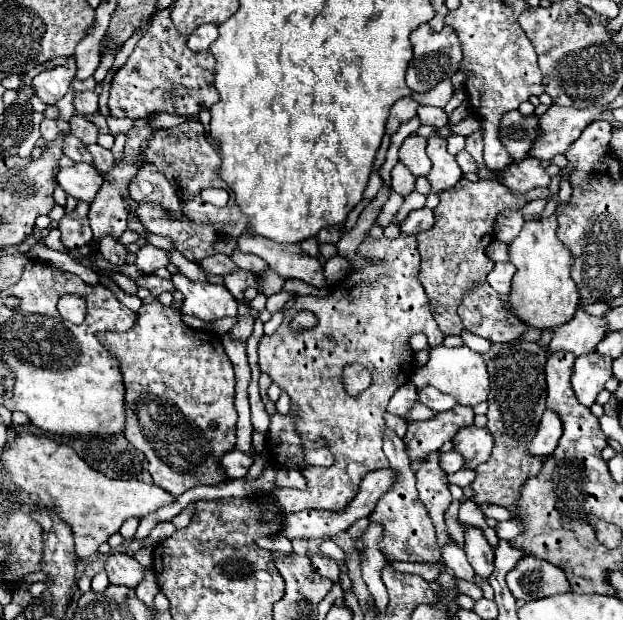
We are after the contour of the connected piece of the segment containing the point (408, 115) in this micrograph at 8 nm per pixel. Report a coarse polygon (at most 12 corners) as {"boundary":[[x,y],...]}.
{"boundary":[[411,97],[395,101],[385,125],[393,135],[401,123],[417,115],[417,103]]}

